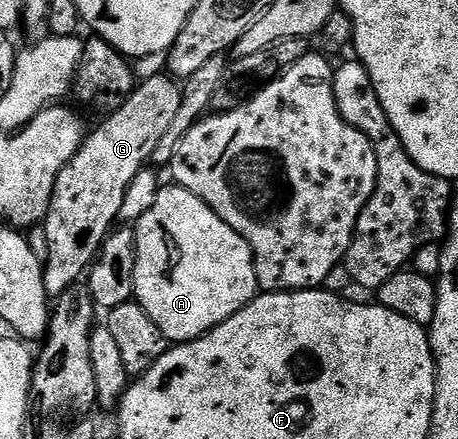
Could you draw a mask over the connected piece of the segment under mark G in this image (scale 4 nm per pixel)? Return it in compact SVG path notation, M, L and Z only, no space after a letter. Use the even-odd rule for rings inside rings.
M170 74L142 80L134 93L116 111L110 112L92 135L90 132L84 138L77 153L61 169L47 218L41 224L49 243L49 259L43 273L48 292L62 292L88 274L100 247L116 226L115 218L122 213L123 202L126 199L128 202L137 173L148 166L157 141L173 125L173 117L181 109L182 96L182 86Z

